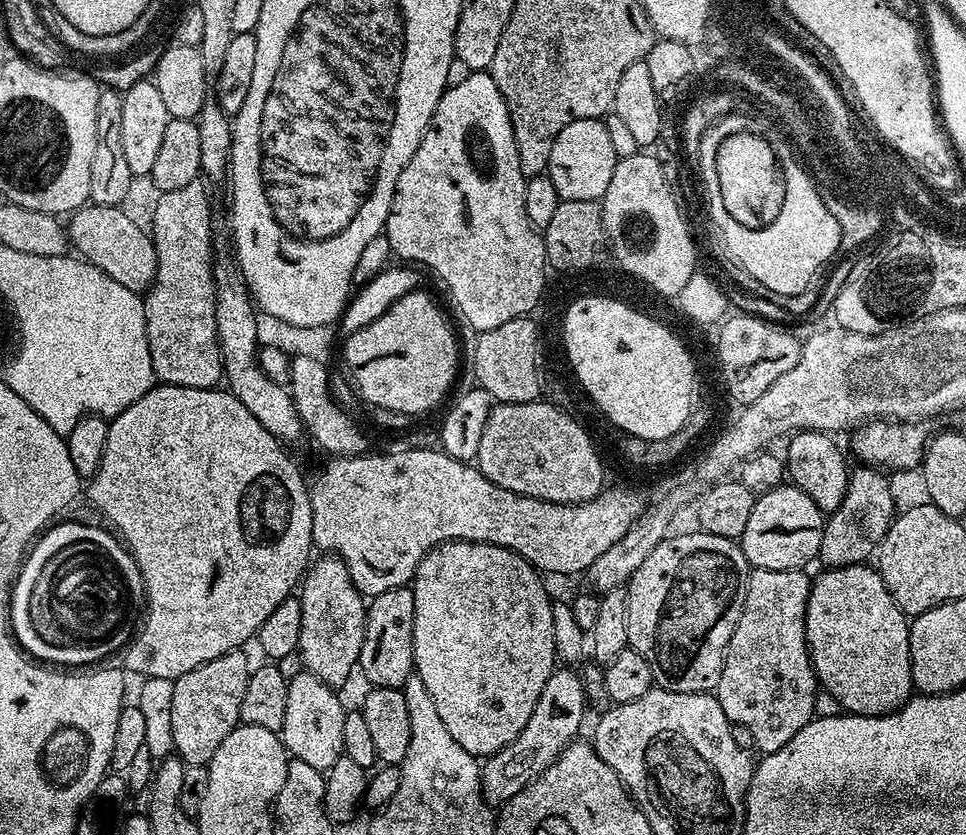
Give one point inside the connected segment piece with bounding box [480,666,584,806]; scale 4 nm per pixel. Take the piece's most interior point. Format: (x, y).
(555, 722)

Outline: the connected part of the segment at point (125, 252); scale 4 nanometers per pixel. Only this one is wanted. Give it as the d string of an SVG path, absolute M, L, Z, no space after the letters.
M89 203L85 207L77 208L75 212L71 213L69 220L72 221L67 221L66 224L68 242L74 249L77 257L83 258L87 263L93 264L98 270L102 270L110 278L114 278L114 282L126 286L126 290L137 294L144 294L151 288L156 274L156 248L152 245L151 235L149 235L145 229L143 232L143 230L140 229L139 222L131 220L131 218L123 212L124 210L125 209L120 206L94 203Z

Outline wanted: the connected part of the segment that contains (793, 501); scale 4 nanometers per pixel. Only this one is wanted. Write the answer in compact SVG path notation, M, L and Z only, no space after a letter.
M791 482L779 484L774 490L757 496L754 502L754 511L746 522L746 530L739 538L740 549L752 568L765 568L766 570L790 570L791 568L807 569L811 560L815 561L820 555L822 534L824 533L825 513L801 488Z

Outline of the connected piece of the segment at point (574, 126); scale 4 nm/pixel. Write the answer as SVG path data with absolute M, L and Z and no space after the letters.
M603 119L579 120L570 122L570 126L566 126L566 130L562 130L554 138L546 174L550 182L554 182L554 190L558 190L561 200L599 202L604 199L606 186L610 186L610 178L614 178L617 159Z

